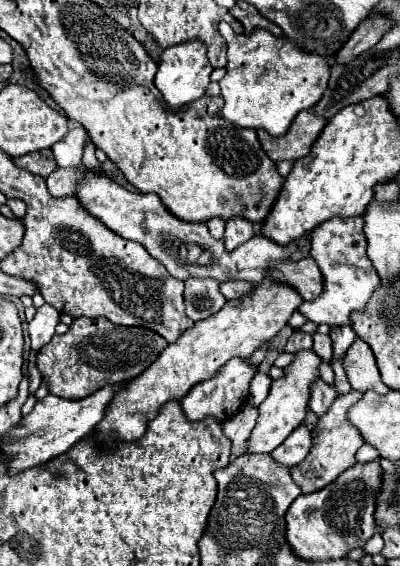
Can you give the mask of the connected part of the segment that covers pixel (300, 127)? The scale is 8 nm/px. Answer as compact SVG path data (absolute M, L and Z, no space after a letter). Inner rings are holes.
M302 111L282 137L272 137L266 131L256 131L256 133L262 149L274 163L284 159L296 161L310 153L310 147L318 139L324 125L326 125L324 119L312 115L310 111Z

